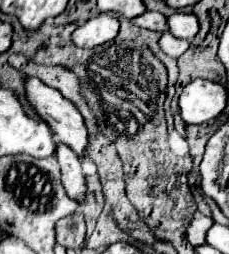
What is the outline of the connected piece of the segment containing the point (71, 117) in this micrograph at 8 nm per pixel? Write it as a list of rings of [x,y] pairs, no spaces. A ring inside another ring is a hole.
[[[39,78],[27,80],[27,98],[37,114],[53,126],[55,140],[67,144],[79,156],[85,156],[89,138],[83,116],[75,106],[57,90],[41,84]]]

